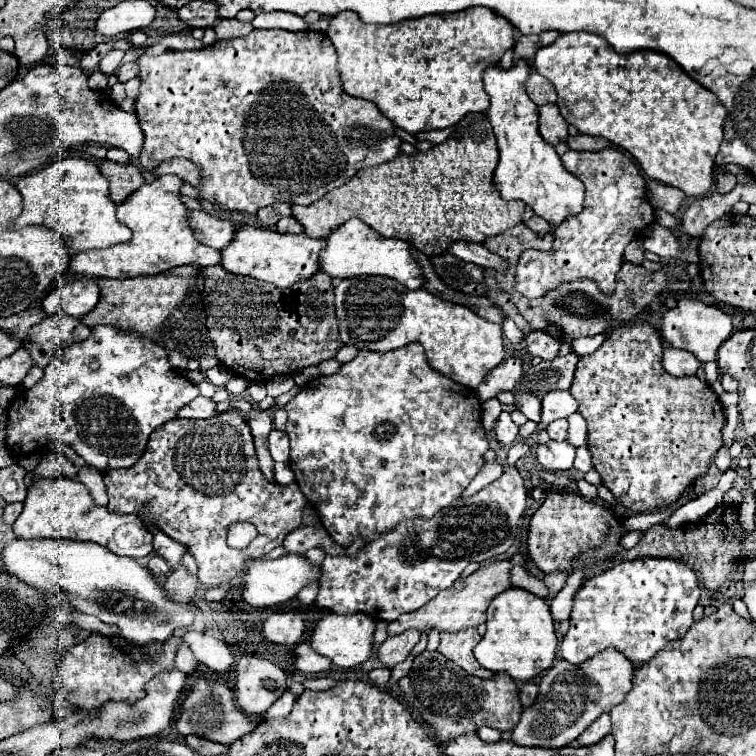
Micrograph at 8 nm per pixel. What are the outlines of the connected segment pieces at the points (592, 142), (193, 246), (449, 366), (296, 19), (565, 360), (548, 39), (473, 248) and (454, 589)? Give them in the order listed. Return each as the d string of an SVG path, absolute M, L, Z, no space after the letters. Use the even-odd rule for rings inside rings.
M577 134L577 136L569 136L567 144L571 150L577 152L599 152L611 146L609 140L605 138L597 138L597 136L585 136L585 134Z
M159 176L155 182L141 186L127 198L127 202L117 206L117 218L129 226L133 238L123 244L115 244L107 249L94 249L73 254L69 260L69 270L85 278L127 278L127 276L153 276L167 272L183 264L197 267L220 265L220 251L199 244L187 224L187 208L179 200L181 180L177 176Z
M385 276L341 280L335 288L335 306L343 344L353 344L357 350L389 352L407 342L419 342L435 370L467 388L479 386L489 370L505 358L499 324L477 316L461 304L445 302L423 288L405 290Z
M263 12L257 14L253 20L255 28L283 28L283 30L307 30L309 26L305 24L305 20L297 14L287 14L287 12Z
M569 352L567 356L531 366L525 372L519 388L531 390L535 394L545 394L551 390L569 390L577 362L579 362L579 354Z
M555 30L537 34L537 36L521 36L521 38L515 42L515 46L513 46L515 60L519 60L519 58L527 58L527 60L531 62L533 56L535 56L535 52L537 52L541 46L551 44L557 36L559 36L559 32L555 32Z
M451 242L447 252L465 262L473 262L481 268L495 268L499 272L507 270L507 262L503 262L497 254L491 254L483 244L477 242Z
M507 560L487 562L471 576L455 580L455 584L451 588L439 592L423 608L415 610L411 614L401 614L395 622L389 624L389 632L401 634L409 628L427 628L427 626L437 628L439 632L459 632L459 630L467 630L467 628L477 628L479 624L485 622L485 612L487 612L487 606L491 604L491 600L511 586L509 572L511 572L511 564Z

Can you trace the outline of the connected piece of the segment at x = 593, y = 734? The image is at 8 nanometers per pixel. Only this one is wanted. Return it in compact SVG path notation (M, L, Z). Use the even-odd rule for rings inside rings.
M603 714L577 738L577 742L581 746L591 746L591 744L597 744L609 732L611 732L611 718L609 718L609 714Z

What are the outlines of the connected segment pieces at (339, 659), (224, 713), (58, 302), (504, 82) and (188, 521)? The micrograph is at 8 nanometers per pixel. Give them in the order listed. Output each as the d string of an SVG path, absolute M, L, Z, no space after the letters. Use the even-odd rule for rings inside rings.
M327 612L311 632L313 650L331 658L339 668L353 668L365 662L373 652L373 630L375 620L369 614L355 614L355 616L339 616Z
M199 676L181 704L181 714L179 714L179 720L175 724L175 730L179 736L193 734L193 736L201 736L201 738L207 738L211 742L219 742L219 744L229 746L235 740L239 740L243 734L249 734L255 726L257 726L257 720L251 720L249 716L245 716L237 708L234 692L227 680L223 680L223 678L209 680L205 676ZM207 690L211 690L209 698L207 698Z
M75 280L53 290L41 304L47 316L65 312L75 318L87 316L99 302L99 286L95 280Z
M527 60L515 62L511 68L503 68L499 62L489 64L483 70L485 92L489 94L487 118L495 130L499 144L499 164L493 176L493 184L505 200L523 200L541 218L559 226L567 216L583 210L585 188L579 178L567 172L559 154L539 134L537 104L529 98L525 84L533 74L533 66Z
M227 410L205 420L175 418L159 426L159 430L151 434L143 458L139 458L131 470L107 470L105 486L109 496L109 510L115 514L135 514L145 524L151 522L157 530L165 532L175 542L189 546L199 566L197 578L207 588L235 578L241 572L245 558L261 558L273 548L281 546L283 538L301 526L301 512L307 504L307 498L301 496L297 484L279 486L263 478L255 456L253 434L237 410ZM235 522L251 522L257 528L257 536L243 550L227 546L227 532Z

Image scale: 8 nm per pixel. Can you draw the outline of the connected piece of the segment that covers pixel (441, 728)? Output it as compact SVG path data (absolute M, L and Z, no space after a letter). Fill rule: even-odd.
M421 652L415 656L413 666L405 678L399 680L399 688L413 710L435 730L439 742L447 744L459 734L477 732L483 724L499 732L513 730L521 718L523 706L517 694L517 682L503 672L497 672L491 680L483 680L467 674L455 662L441 652Z

